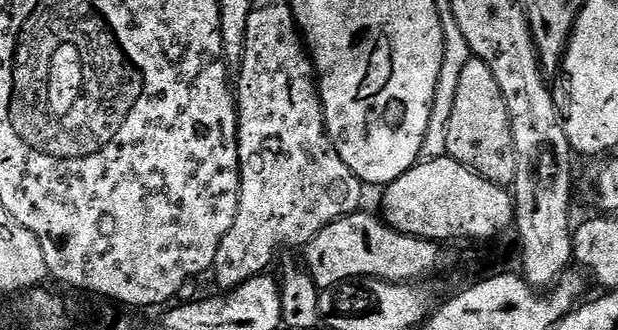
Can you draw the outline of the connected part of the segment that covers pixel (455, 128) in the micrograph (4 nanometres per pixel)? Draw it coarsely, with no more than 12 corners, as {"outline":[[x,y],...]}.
{"outline":[[472,59],[445,114],[445,152],[503,187],[516,151],[496,75]]}

